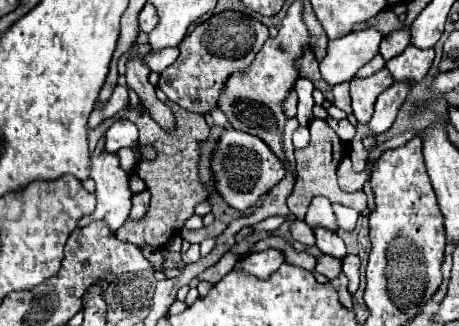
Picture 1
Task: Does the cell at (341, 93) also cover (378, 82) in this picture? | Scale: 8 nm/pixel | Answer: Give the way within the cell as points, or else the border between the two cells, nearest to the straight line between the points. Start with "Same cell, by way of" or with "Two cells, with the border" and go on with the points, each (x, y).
Two cells, with the border (350, 82), (349, 92), (351, 95), (351, 106), (353, 109), (353, 113)

